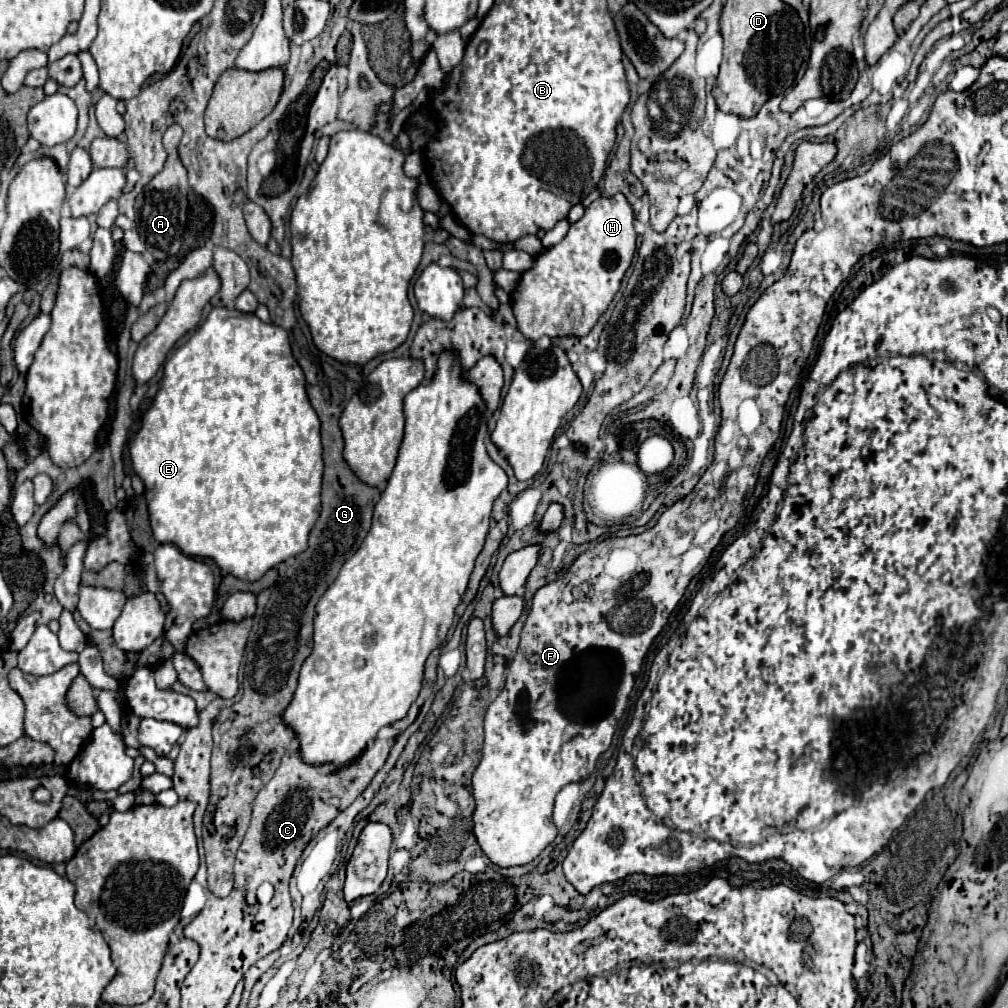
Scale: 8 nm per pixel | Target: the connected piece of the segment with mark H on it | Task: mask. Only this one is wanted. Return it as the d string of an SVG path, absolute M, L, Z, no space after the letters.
M614 194L610 198L594 200L584 216L570 226L564 240L542 254L536 256L536 262L530 270L526 270L510 294L510 302L514 308L514 316L518 322L518 330L528 340L540 340L542 336L586 336L598 318L606 312L610 302L614 300L616 292L620 290L620 282L624 272L628 270L636 252L636 232L634 232L634 212L628 200L622 194Z

